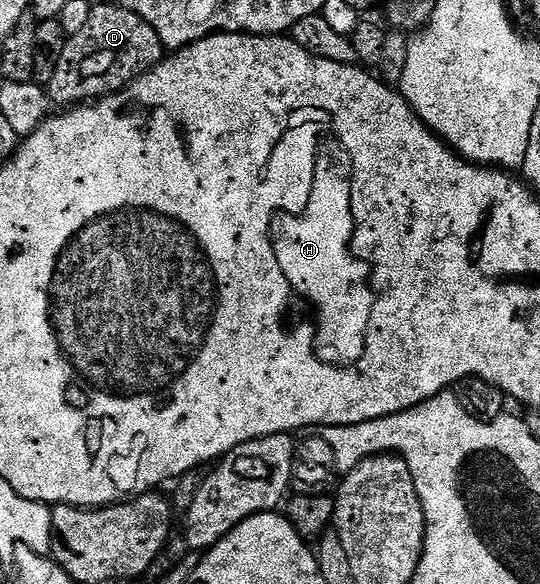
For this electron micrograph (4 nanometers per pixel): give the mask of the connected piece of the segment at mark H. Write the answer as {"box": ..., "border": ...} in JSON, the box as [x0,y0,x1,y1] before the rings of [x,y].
{"box":[273,155,376,367],"border":[[[327,155],[320,156],[315,163],[313,191],[305,211],[298,215],[283,215],[273,226],[273,244],[277,263],[285,271],[285,279],[296,294],[299,293],[319,312],[317,324],[317,356],[328,363],[338,363],[347,367],[358,359],[369,345],[371,319],[375,312],[376,290],[369,280],[369,266],[366,260],[351,254],[351,236],[355,233],[355,213],[351,210],[351,181],[335,166],[335,161]]]}

